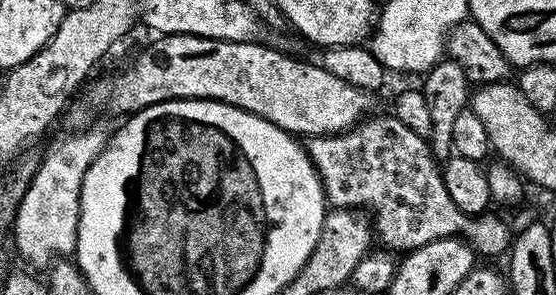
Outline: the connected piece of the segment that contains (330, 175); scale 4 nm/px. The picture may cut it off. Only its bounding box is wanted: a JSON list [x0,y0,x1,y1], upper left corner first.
[308,115,512,257]

